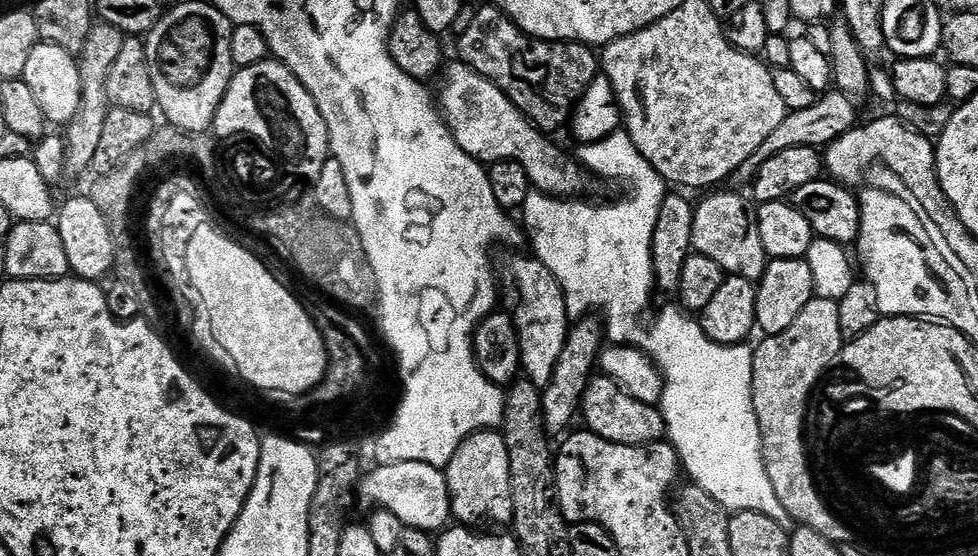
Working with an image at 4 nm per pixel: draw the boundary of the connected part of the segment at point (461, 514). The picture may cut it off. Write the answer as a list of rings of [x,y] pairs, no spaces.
[[[499,431],[473,432],[461,440],[454,458],[448,463],[446,475],[452,499],[452,514],[461,525],[473,530],[487,529],[484,528],[487,524],[511,525],[510,454]]]

